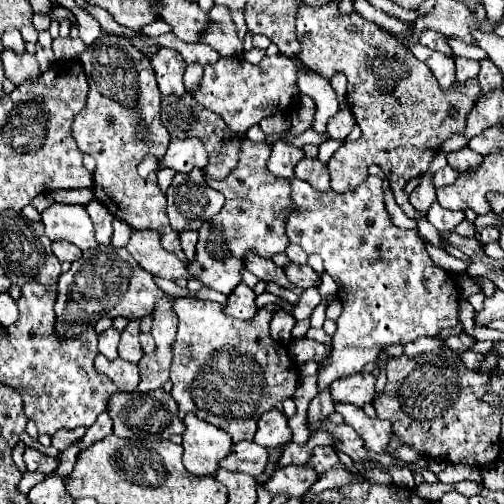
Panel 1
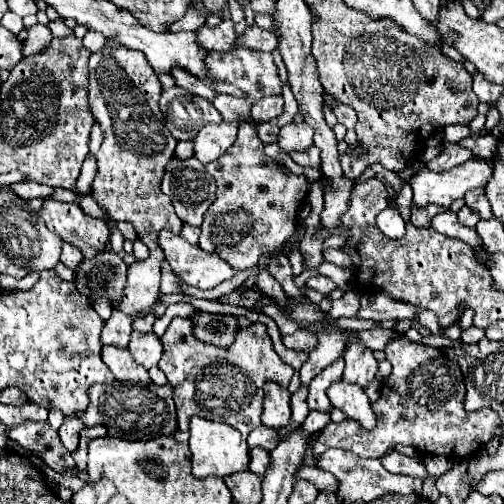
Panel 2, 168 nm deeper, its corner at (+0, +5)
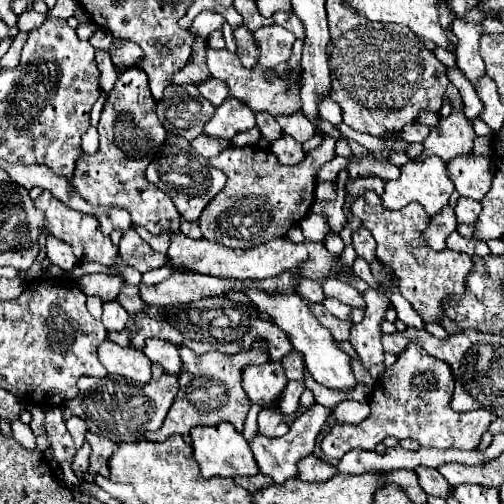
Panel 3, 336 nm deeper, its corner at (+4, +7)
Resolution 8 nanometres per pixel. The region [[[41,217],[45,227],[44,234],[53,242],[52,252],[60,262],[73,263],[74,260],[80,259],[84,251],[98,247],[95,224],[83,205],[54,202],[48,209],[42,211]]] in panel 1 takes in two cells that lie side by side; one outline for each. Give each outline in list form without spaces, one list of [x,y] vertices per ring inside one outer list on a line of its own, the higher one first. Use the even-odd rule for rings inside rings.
[[[54,202],[48,209],[42,211],[41,217],[41,222],[43,222],[45,227],[44,234],[52,242],[59,240],[68,241],[79,247],[82,252],[98,247],[95,236],[95,224],[93,224],[83,205]]]
[[[64,240],[54,241],[51,246],[52,252],[54,252],[54,255],[58,257],[60,262],[73,263],[74,260],[80,259],[83,253],[79,247]]]

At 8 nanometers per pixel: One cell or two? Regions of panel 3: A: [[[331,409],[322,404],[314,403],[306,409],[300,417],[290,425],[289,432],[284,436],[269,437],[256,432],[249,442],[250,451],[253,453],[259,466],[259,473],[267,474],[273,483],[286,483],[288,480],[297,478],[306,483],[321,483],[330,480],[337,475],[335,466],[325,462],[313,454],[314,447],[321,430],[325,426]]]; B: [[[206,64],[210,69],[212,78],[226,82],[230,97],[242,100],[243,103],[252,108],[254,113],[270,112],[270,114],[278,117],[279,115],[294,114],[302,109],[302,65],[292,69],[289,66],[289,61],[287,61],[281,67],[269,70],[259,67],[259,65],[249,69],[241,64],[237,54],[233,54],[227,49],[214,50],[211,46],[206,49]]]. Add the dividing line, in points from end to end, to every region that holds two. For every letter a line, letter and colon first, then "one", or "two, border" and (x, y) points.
A: two, border (312, 454), (309, 453), (297, 463), (297, 477)
B: one

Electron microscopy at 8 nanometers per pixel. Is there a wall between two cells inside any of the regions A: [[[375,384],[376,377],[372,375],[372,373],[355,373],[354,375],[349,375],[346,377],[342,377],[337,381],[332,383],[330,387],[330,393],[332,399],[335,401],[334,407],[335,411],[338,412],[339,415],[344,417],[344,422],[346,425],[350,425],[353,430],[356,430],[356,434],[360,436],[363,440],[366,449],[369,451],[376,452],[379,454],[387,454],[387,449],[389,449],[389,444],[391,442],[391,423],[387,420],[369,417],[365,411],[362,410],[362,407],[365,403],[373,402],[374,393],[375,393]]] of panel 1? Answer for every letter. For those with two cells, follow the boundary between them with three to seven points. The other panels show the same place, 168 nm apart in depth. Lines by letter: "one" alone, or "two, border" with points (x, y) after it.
A: two, border (335, 402), (349, 402), (361, 407)

